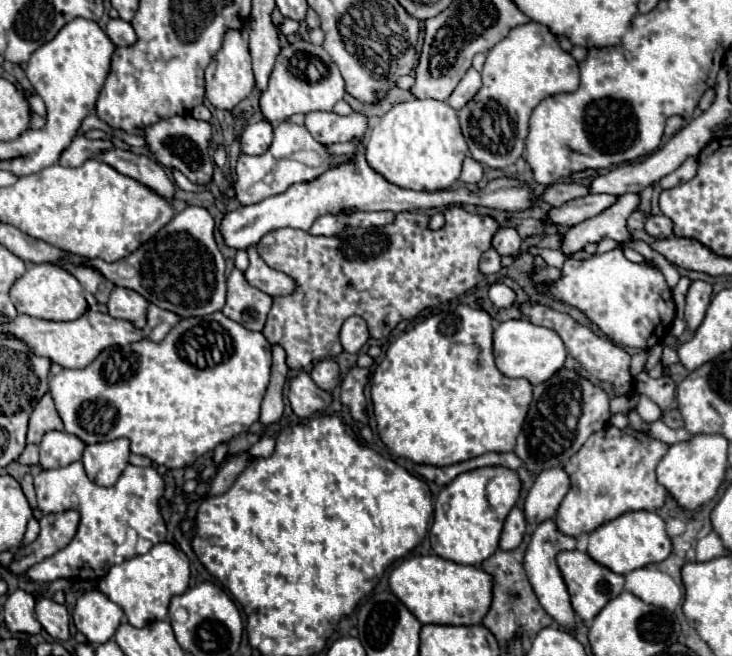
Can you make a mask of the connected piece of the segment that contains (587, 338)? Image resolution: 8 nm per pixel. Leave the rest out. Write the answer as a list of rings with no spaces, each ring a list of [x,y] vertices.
[[[529,303],[529,305],[523,305],[521,309],[523,309],[523,313],[529,317],[529,321],[533,321],[535,325],[553,329],[553,331],[563,339],[563,343],[565,343],[567,351],[571,353],[571,357],[573,357],[575,361],[579,361],[593,377],[597,377],[599,381],[609,381],[609,383],[613,383],[615,389],[617,389],[621,395],[633,391],[633,379],[631,379],[631,375],[629,375],[629,361],[631,361],[631,357],[629,357],[629,353],[627,353],[625,349],[621,349],[619,345],[611,343],[609,339],[597,337],[597,335],[595,335],[591,329],[587,329],[587,327],[575,325],[575,321],[573,321],[569,315],[565,315],[565,313],[557,313],[557,311],[549,309],[549,307],[537,307],[537,305],[531,305],[531,303]]]

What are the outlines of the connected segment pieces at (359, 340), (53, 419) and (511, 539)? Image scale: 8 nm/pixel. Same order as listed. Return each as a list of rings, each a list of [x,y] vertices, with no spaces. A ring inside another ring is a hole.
[[[349,317],[341,327],[341,345],[347,353],[359,353],[361,347],[369,341],[367,323],[363,317]]]
[[[45,393],[31,413],[27,443],[39,443],[41,437],[53,429],[61,431],[63,425],[61,425],[61,419],[57,417],[57,409],[53,405],[53,399],[49,397],[49,393]]]
[[[513,507],[507,521],[505,521],[505,527],[503,527],[503,533],[501,533],[501,541],[499,541],[499,547],[503,551],[513,551],[519,547],[519,543],[523,541],[523,535],[525,535],[525,527],[527,527],[527,521],[525,521],[525,515],[519,507]]]

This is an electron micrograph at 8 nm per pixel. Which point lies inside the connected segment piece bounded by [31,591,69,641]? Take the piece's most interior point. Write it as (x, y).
(55, 618)

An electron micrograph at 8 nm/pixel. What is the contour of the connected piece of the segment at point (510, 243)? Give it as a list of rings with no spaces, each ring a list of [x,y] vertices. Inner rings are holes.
[[[501,225],[493,237],[493,247],[499,251],[499,255],[519,255],[519,233],[509,227]]]

